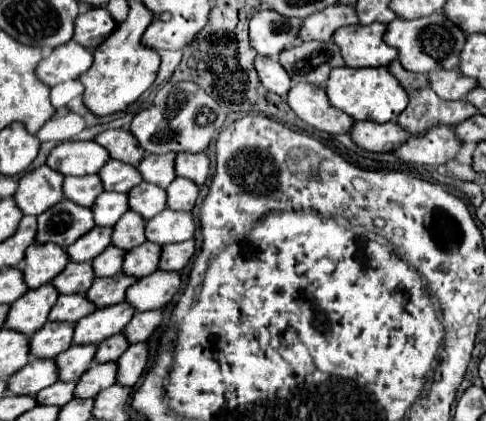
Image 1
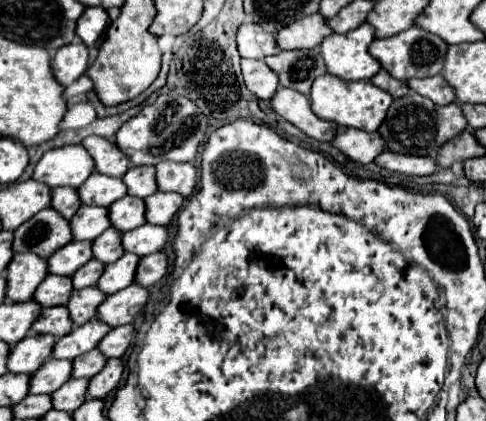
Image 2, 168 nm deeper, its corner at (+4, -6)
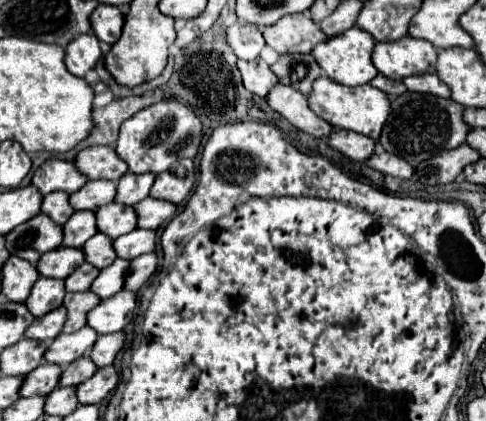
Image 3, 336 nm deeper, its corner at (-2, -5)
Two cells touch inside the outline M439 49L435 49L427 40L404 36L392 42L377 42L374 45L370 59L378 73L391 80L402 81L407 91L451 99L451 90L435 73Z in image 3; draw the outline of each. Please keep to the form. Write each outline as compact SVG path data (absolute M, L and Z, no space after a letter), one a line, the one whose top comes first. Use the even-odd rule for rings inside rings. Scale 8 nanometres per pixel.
M404 36L392 42L377 42L370 59L378 73L391 80L435 73L439 49L427 40Z
M438 73L408 76L401 80L407 91L451 99L451 90L440 80Z

